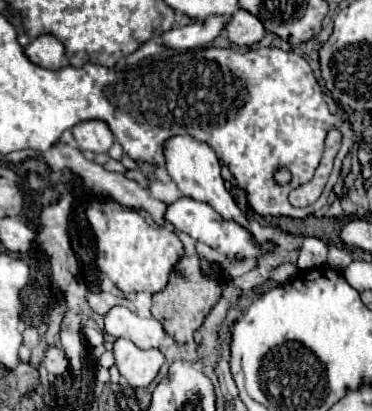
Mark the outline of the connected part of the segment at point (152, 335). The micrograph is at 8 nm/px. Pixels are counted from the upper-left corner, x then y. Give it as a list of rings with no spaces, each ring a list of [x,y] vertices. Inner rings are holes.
[[[116,305],[104,315],[104,331],[112,337],[124,337],[134,341],[142,349],[158,347],[160,339],[166,335],[162,325],[154,317],[138,317],[128,307]]]

